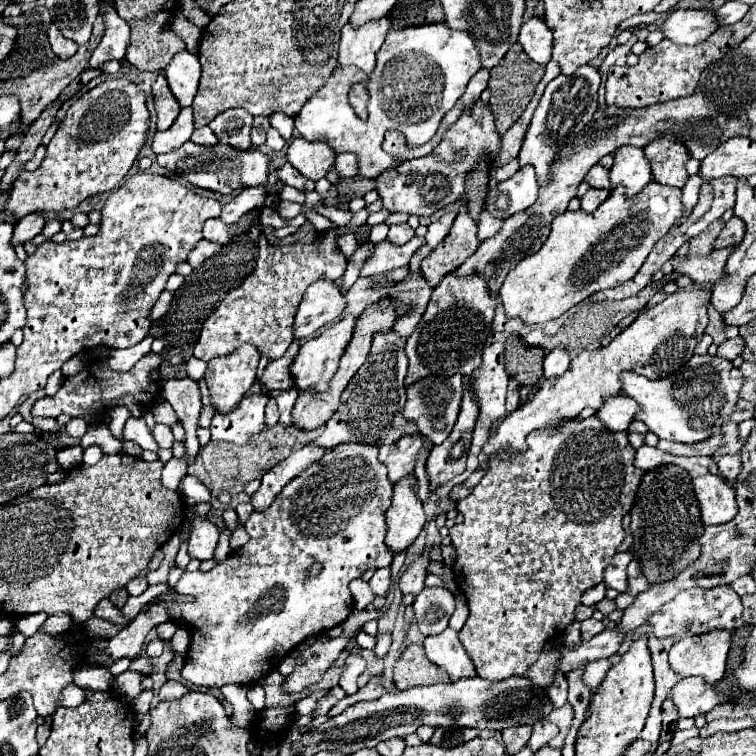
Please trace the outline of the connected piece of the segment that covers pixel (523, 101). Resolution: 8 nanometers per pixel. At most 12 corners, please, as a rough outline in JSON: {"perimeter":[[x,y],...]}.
{"perimeter":[[518,42],[490,70],[502,134],[532,100],[546,68]]}

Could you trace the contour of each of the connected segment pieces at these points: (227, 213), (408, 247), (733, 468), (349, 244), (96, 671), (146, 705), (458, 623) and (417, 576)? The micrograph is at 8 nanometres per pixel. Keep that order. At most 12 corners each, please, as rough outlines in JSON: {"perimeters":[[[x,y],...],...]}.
{"perimeters":[[[244,188],[222,208],[222,220],[236,224],[262,208],[266,192]],[[414,236],[400,248],[376,244],[360,276],[380,276],[406,266],[426,240]],[[722,456],[718,460],[720,476],[736,482],[740,456]],[[356,235],[340,236],[337,245],[347,260],[358,248]],[[96,666],[74,670],[74,684],[87,690],[110,688],[114,676]],[[142,690],[134,700],[132,708],[138,714],[150,710],[154,692]],[[456,594],[450,628],[462,630],[468,618],[464,594]],[[416,556],[398,586],[402,594],[424,588],[428,558]]]}

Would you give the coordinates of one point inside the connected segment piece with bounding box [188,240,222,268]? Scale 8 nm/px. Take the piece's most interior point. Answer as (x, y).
(204, 250)

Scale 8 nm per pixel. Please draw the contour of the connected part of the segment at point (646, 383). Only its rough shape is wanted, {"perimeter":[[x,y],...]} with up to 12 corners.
{"perimeter":[[696,354],[676,376],[624,372],[636,420],[664,440],[714,436],[744,376]]}

